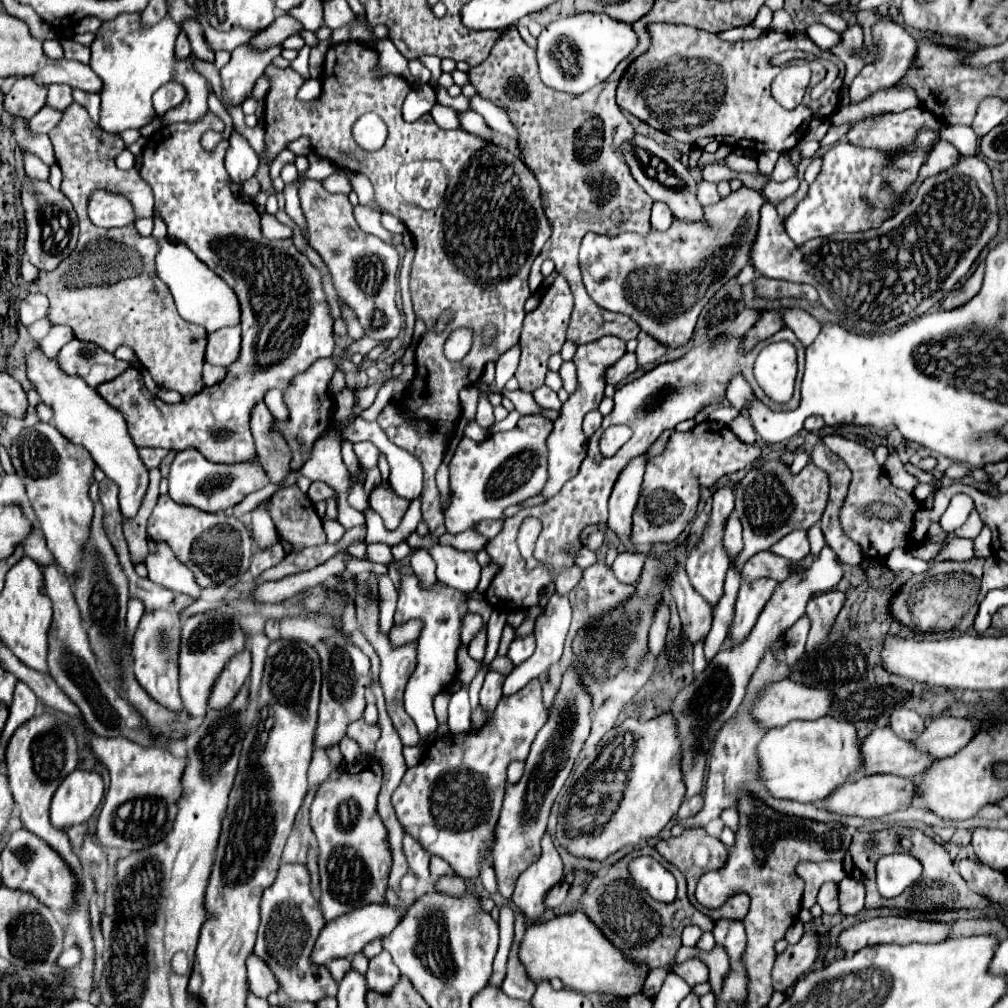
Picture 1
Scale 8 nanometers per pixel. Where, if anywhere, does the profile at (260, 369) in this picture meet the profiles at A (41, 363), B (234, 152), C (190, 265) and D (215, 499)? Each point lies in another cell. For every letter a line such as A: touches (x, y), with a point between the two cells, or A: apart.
A: touches (122, 415)
B: touches (223, 161)
C: touches (212, 271)
D: touches (214, 461)

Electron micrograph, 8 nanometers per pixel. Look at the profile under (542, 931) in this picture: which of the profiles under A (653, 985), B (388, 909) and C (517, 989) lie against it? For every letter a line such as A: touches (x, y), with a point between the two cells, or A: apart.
A: touches (644, 980)
B: apart
C: touches (520, 958)

